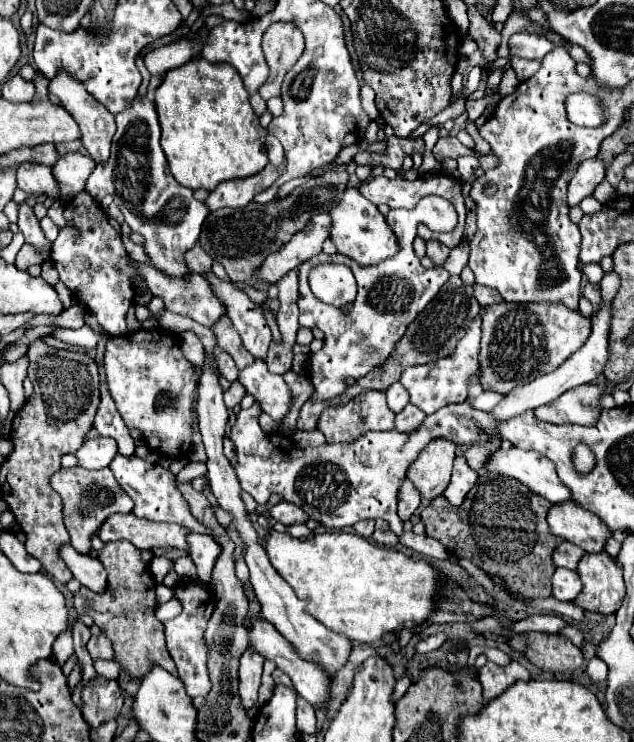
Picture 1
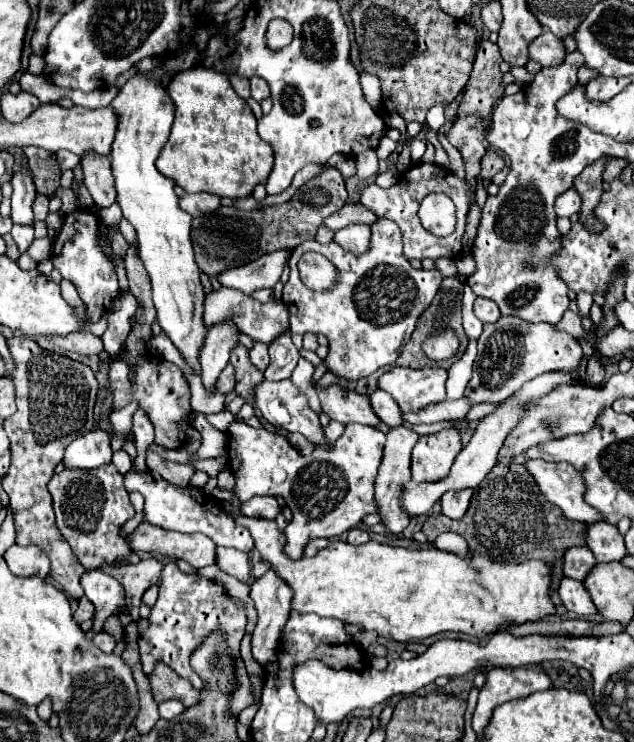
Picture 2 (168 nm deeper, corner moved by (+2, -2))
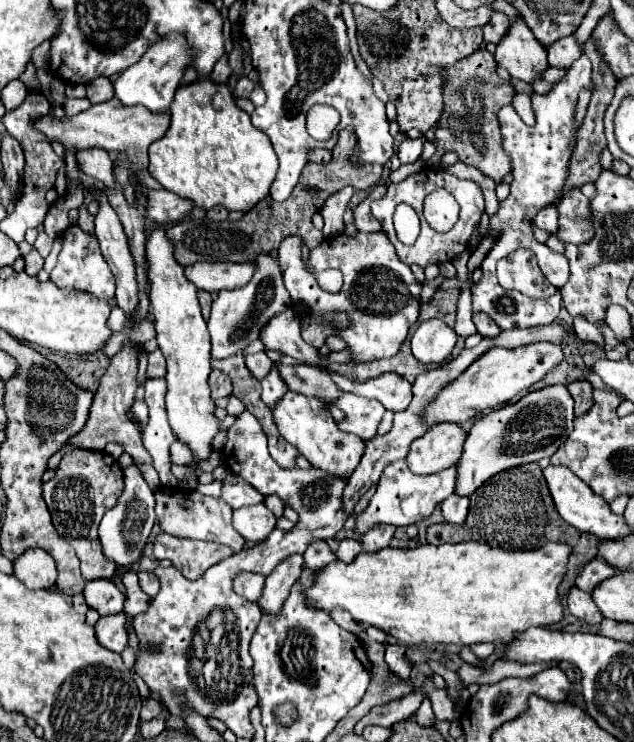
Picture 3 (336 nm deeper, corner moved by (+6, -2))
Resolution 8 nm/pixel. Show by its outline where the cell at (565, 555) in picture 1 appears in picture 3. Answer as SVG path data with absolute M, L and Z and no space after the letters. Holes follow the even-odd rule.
M594 558L592 562L588 562L588 564L580 570L580 574L578 574L578 578L576 578L576 586L578 586L580 590L592 594L592 590L594 590L600 582L612 578L616 572L618 572L618 570L612 568L612 566L608 566L602 558Z

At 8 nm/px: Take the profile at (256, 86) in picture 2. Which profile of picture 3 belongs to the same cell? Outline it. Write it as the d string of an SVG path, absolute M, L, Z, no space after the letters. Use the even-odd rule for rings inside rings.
M240 76L238 82L236 82L236 86L234 86L234 90L232 90L232 94L234 94L236 98L248 98L250 92L254 90L254 86L256 86L256 84L254 84L250 78Z

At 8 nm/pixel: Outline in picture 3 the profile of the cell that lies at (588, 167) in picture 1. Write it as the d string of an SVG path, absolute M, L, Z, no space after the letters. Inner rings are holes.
M546 206L544 210L540 210L540 214L536 214L536 218L532 220L534 226L546 230L548 234L554 234L558 228L558 210L556 206Z

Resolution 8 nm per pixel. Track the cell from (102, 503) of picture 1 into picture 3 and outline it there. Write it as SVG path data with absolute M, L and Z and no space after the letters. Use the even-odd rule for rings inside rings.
M104 450L68 452L62 456L56 468L56 476L48 480L42 490L56 532L76 550L76 556L80 558L82 576L86 580L110 580L116 572L116 566L102 554L98 524L104 512L118 502L118 496L124 490L122 468L118 466L118 462Z

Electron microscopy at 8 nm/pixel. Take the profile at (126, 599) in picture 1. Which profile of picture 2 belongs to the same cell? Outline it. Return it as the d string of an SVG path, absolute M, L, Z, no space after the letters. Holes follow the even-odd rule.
M156 662L156 670L148 676L152 684L152 694L156 702L166 702L166 700L180 700L184 706L194 706L200 700L200 694L180 678L170 666L164 666L164 662Z

